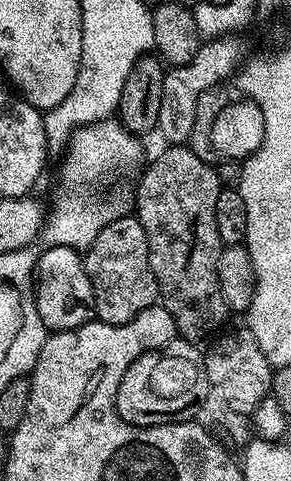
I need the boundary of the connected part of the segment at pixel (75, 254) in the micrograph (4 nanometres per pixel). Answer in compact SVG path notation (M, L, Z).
M52 244L44 249L43 253L38 253L33 269L35 309L39 320L51 332L64 332L82 324L90 324L96 319L95 299L80 249L60 244Z

